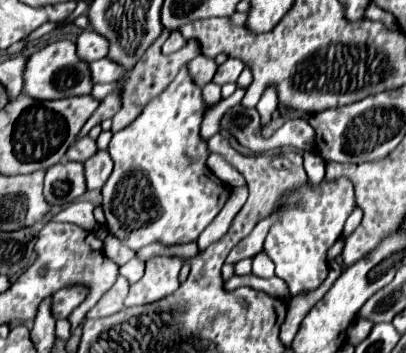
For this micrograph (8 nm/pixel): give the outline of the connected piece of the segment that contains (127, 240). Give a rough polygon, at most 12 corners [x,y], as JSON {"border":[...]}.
{"border":[[188,67],[112,135],[108,231],[196,241],[230,187],[206,167]]}

